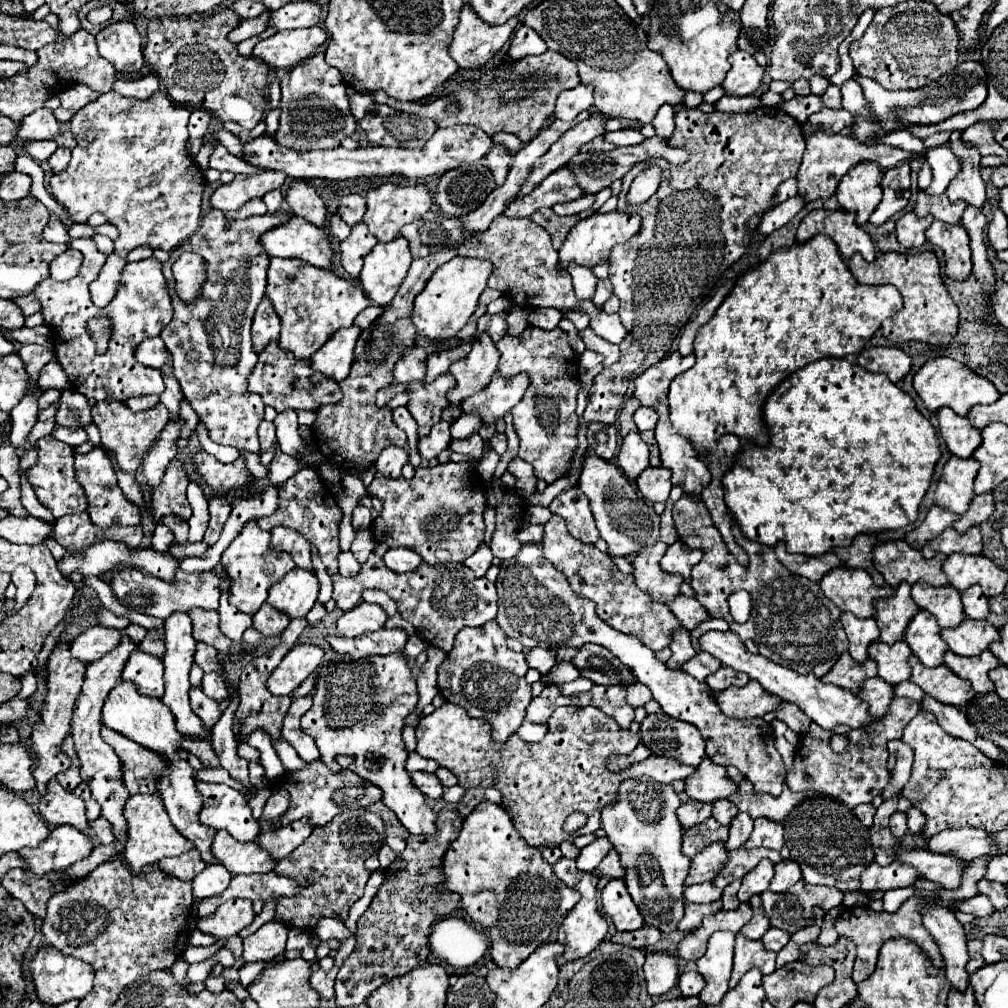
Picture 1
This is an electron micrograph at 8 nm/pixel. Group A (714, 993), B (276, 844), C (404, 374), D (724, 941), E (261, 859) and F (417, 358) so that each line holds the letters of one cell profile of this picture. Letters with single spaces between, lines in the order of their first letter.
A D
B
C F
E

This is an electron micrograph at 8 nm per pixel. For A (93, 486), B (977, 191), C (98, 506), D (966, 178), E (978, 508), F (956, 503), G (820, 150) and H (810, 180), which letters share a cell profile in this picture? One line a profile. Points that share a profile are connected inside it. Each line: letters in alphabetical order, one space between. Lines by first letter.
A C
B D
E
F
G H

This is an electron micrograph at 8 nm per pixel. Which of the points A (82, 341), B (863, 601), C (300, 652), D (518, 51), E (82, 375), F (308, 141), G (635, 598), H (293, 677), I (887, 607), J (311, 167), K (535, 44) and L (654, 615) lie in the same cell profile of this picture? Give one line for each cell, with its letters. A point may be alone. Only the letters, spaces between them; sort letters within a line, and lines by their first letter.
A E
B
C H
D K
F
G L
I
J

